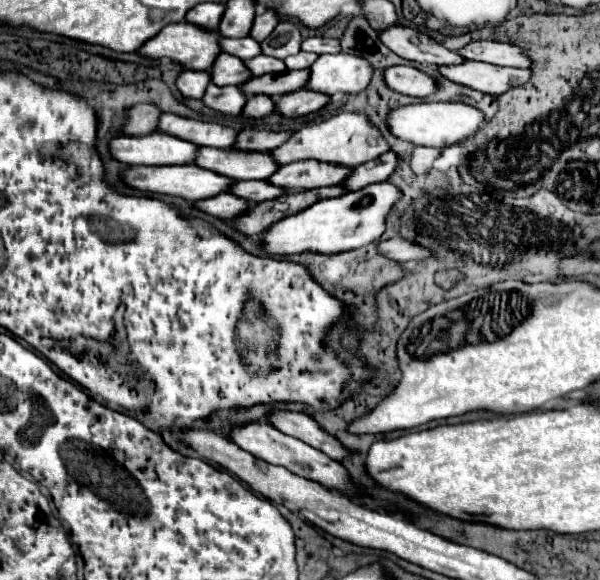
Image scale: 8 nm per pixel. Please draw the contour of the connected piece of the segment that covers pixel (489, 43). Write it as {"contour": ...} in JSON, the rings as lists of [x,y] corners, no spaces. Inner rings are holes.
{"contour":[[[479,40],[471,42],[465,48],[457,50],[463,58],[469,60],[481,60],[487,64],[497,64],[497,66],[515,66],[515,68],[529,68],[533,60],[519,50],[517,46],[511,46],[507,42],[497,42],[497,40]]]}

